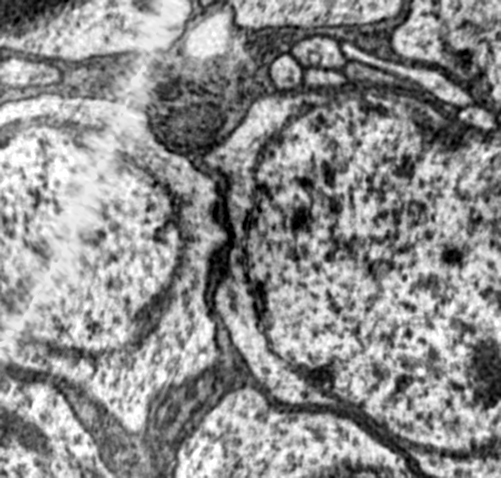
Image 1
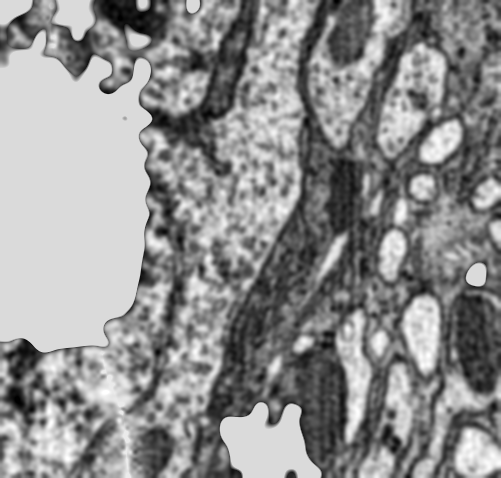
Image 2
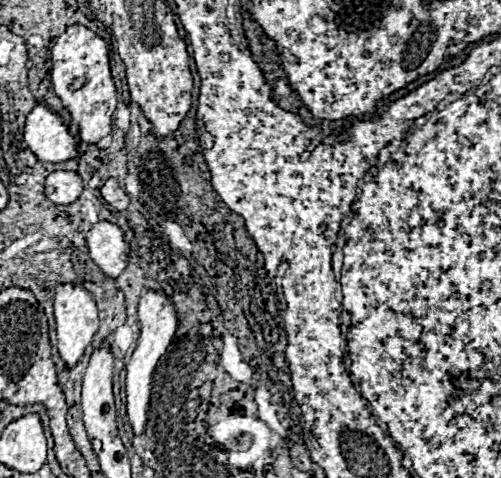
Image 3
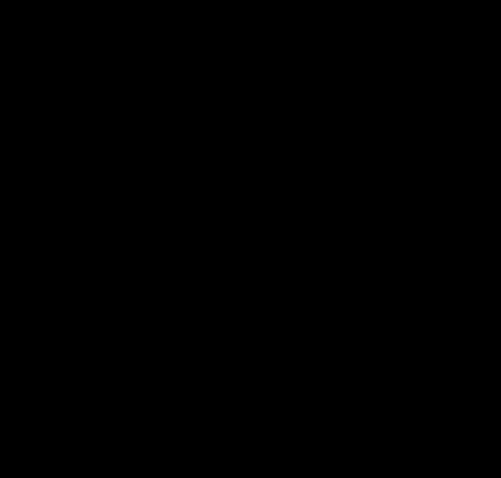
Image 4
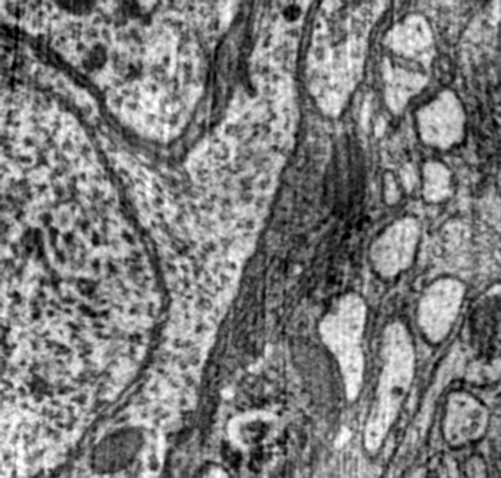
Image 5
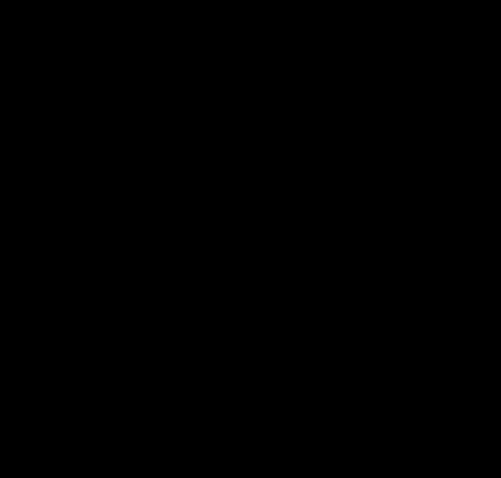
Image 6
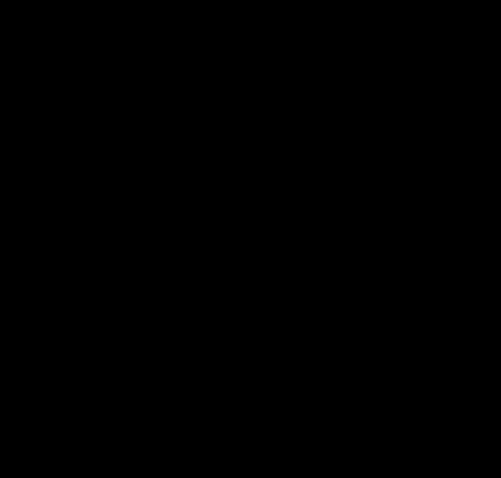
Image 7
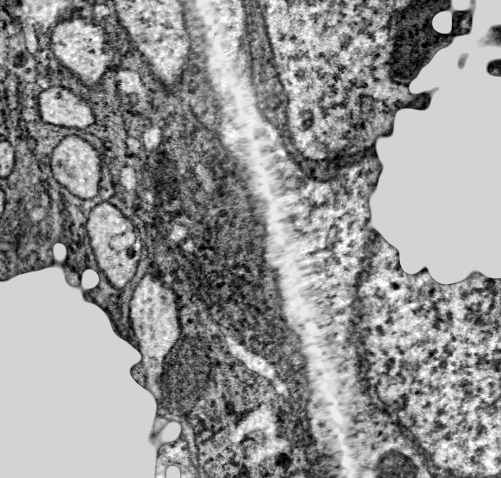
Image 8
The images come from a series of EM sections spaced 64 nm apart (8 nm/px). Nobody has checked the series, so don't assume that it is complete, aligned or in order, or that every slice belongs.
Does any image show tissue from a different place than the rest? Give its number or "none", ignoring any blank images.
1

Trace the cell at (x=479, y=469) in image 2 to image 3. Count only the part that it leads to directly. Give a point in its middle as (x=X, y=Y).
(x=23, y=446)

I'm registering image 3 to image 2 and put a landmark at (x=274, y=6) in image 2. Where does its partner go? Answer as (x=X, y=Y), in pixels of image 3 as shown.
(x=220, y=4)

